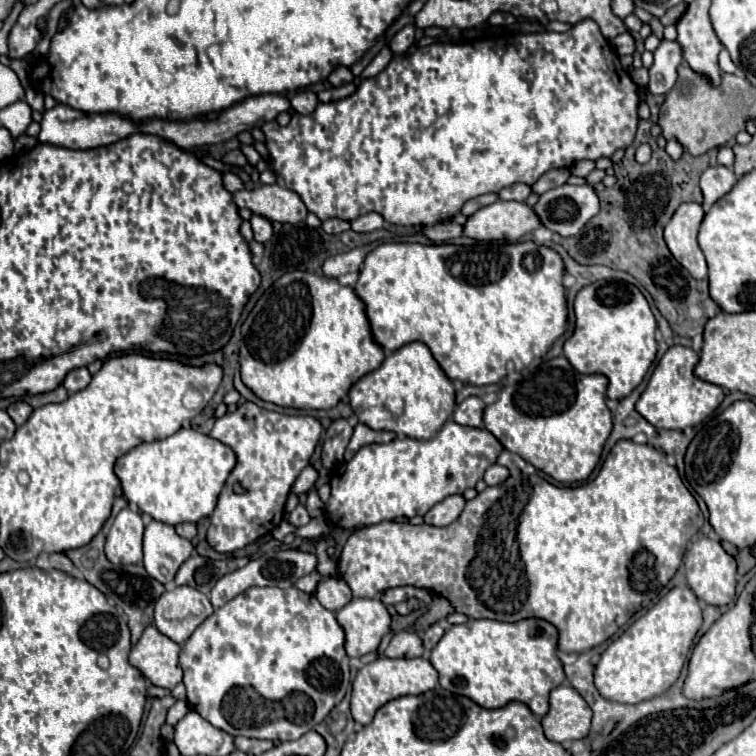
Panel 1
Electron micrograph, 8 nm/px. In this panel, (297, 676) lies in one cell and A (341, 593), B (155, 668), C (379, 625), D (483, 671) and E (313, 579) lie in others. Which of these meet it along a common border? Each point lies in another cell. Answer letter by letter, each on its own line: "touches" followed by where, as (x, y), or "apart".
A: touches (321, 604)
B: touches (180, 664)
C: touches (344, 637)
D: apart
E: touches (302, 590)

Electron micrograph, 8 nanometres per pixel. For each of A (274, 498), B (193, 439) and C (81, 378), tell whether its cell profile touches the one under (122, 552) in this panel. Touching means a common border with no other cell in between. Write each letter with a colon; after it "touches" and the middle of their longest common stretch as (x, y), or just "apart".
A: apart
B: touches (135, 508)
C: apart

